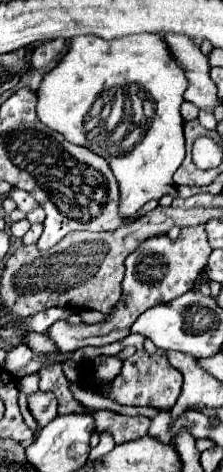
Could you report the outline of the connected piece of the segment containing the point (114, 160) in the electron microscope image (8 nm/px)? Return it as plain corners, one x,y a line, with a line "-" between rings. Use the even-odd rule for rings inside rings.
130,34
126,38
114,38
114,40
102,40
98,36
78,36
78,38
70,40
68,52
60,58
60,62
40,82
40,88
36,90
36,96
38,96
36,114
38,114
40,122
50,126
52,130
58,130
68,142
78,144
78,146
88,146
90,150
94,146
96,154
106,158
110,170
114,172
118,188
120,188
120,218
128,220
128,218
138,218
142,206
150,200
158,200
164,194
170,194
174,198
178,196
172,176
184,160
184,136
182,136
184,120
180,116
180,104
184,100
182,98
184,90
186,90
186,76
184,76
182,68
172,60
172,56
166,48
166,42
160,36
156,36
156,34
-
138,88
146,90
148,96
152,98
154,108
156,108
156,116
152,118
152,124
146,130
144,138
128,154
112,154
110,148
104,148
104,146
108,146
106,144
106,142
110,142
108,134
112,134
112,132
102,132
102,134
90,138
90,134
84,132
84,116
90,112
96,98
122,96
124,98
124,116
132,116
132,118
122,118
122,122
132,120
136,126
140,126
142,112
134,112
134,104
136,104
134,100
138,100
138,98
142,100
142,94
138,94

